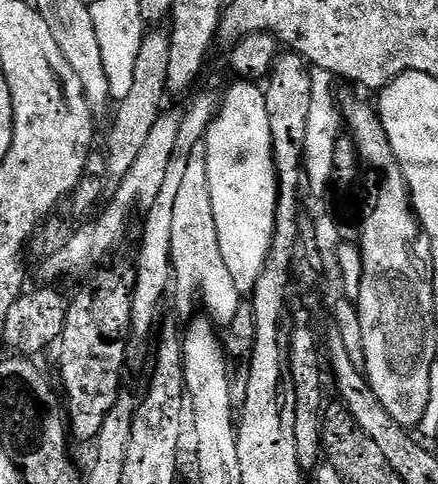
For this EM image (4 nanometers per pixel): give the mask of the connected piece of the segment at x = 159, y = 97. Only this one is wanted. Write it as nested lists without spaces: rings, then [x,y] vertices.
[[[153,28],[146,33],[139,44],[139,56],[135,59],[135,72],[129,79],[127,96],[116,103],[117,115],[113,118],[113,127],[109,130],[109,155],[105,158],[105,170],[113,184],[119,184],[127,176],[127,168],[135,164],[143,144],[155,120],[163,112],[161,106],[167,99],[167,67],[171,56],[173,35],[168,29]]]

